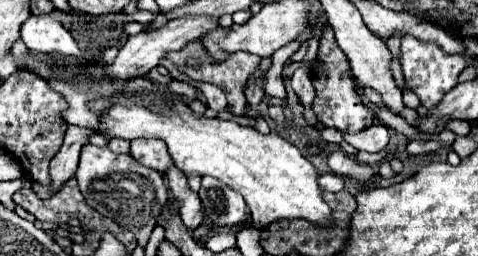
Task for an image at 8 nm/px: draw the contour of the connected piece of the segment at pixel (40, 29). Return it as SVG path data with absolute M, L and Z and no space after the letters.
M29 16L21 26L21 40L35 52L61 52L79 56L73 36L51 16Z

